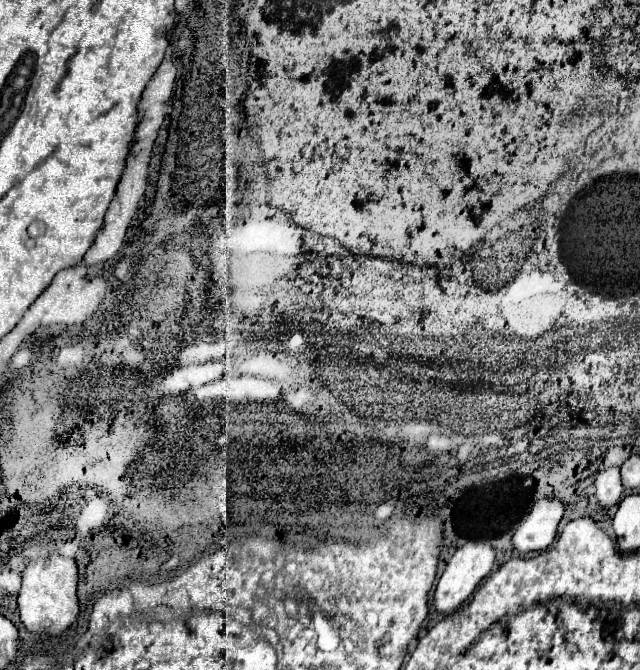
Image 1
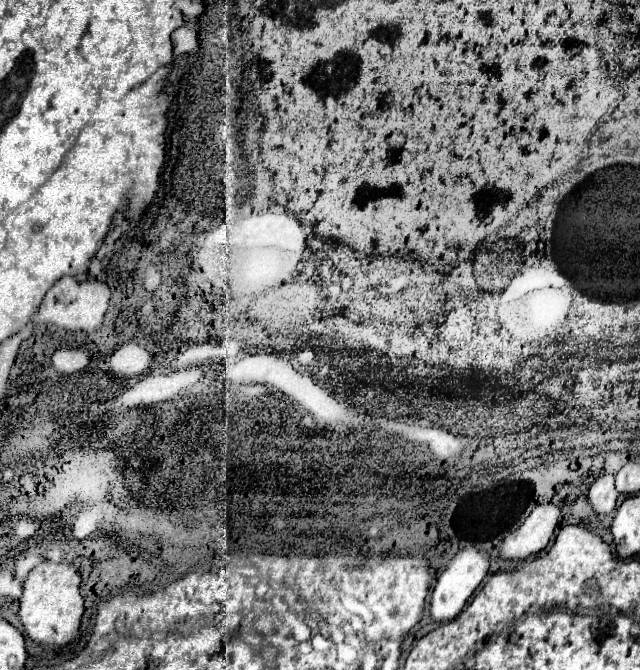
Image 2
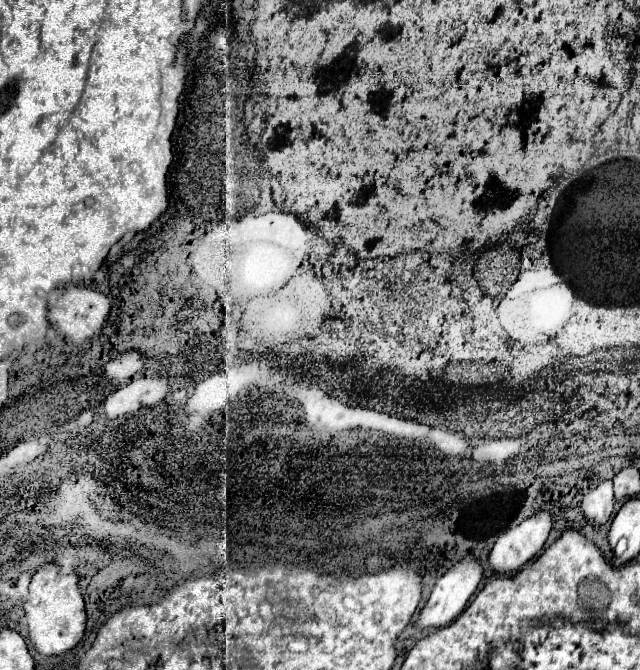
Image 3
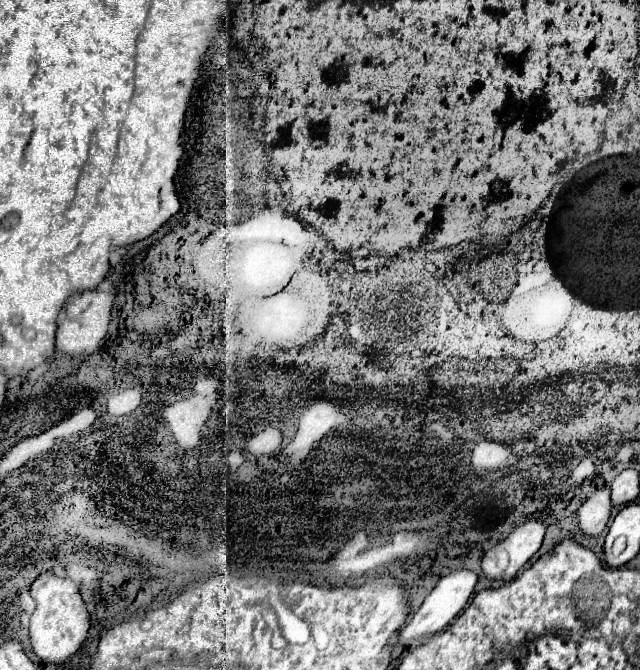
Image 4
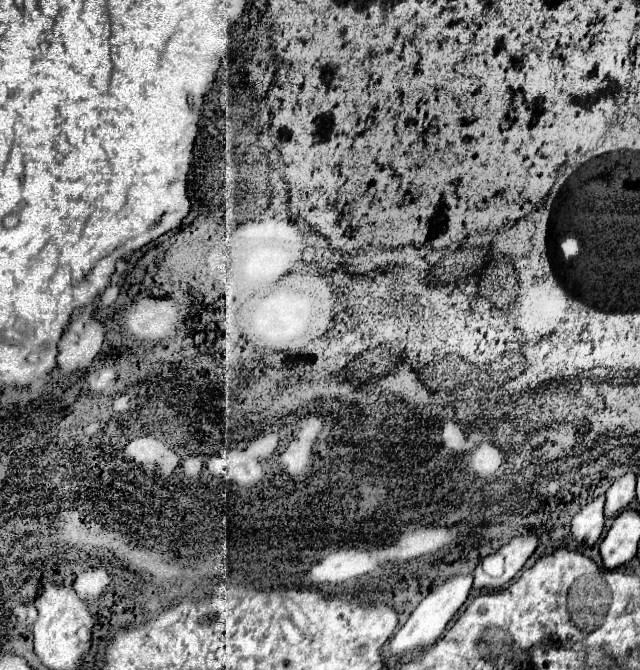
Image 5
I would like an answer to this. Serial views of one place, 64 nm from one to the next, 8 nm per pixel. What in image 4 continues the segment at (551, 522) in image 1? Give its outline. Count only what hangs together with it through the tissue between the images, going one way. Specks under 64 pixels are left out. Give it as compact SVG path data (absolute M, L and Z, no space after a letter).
M528 520L518 526L510 536L500 540L482 560L482 572L490 580L508 582L518 570L540 550L546 534L542 520Z

